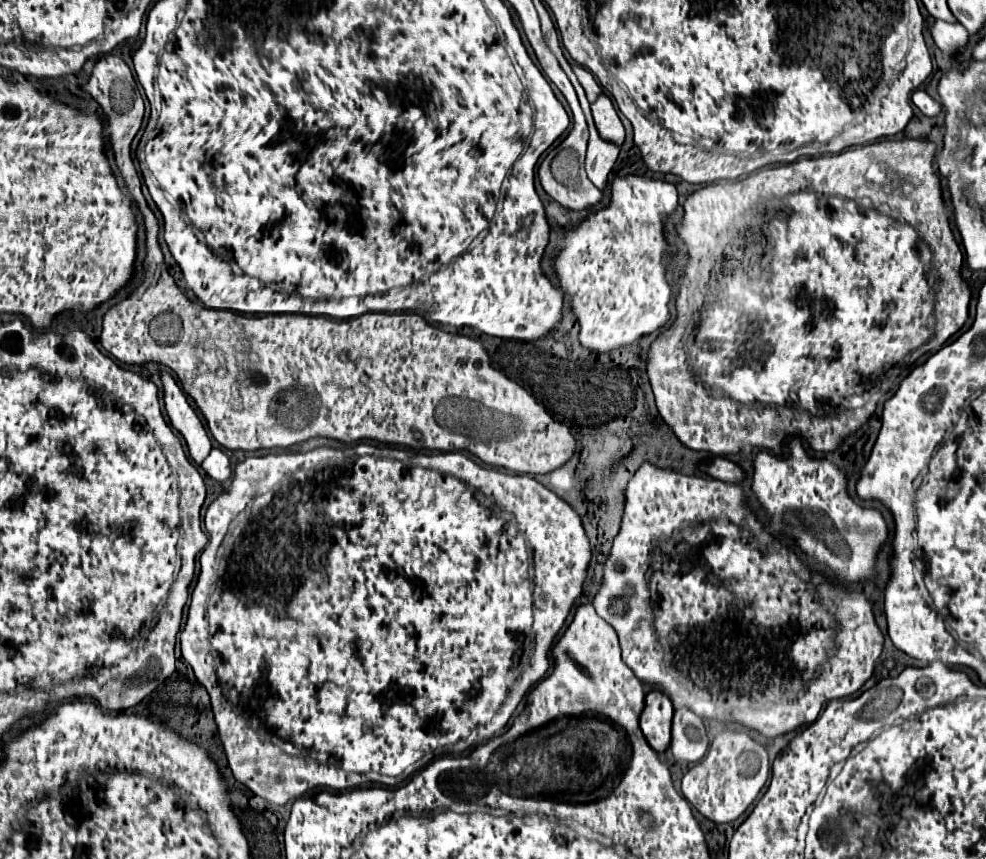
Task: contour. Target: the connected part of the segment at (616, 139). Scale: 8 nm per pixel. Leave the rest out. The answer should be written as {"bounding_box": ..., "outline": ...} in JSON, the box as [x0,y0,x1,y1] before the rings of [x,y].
{"bounding_box":[591,95,625,145],"outline":[[[601,95],[591,105],[591,111],[593,111],[595,125],[597,125],[601,139],[615,143],[615,145],[621,145],[625,139],[625,129],[623,129],[623,123],[621,123],[615,107],[613,107],[613,101],[607,95]]]}

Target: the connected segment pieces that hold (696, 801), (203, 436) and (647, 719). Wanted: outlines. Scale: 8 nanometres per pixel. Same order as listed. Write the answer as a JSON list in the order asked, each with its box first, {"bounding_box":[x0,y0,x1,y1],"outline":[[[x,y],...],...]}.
[{"bounding_box":[683,731,769,823],"outline":[[[735,731],[719,733],[703,761],[691,767],[683,777],[683,795],[685,799],[707,819],[715,823],[731,823],[741,817],[747,807],[757,799],[759,791],[769,779],[769,757],[767,749],[753,741],[749,735]]]},{"bounding_box":[161,373,213,465],"outline":[[[161,373],[161,379],[163,379],[163,389],[165,389],[165,409],[171,419],[171,425],[183,435],[193,461],[201,465],[213,447],[211,439],[199,415],[195,413],[195,409],[191,409],[185,393],[175,383],[175,379],[169,373]]]},{"bounding_box":[641,691,673,753],"outline":[[[651,691],[645,699],[645,709],[641,713],[641,731],[647,743],[657,753],[663,753],[671,743],[671,719],[673,705],[669,697],[661,691]]]}]

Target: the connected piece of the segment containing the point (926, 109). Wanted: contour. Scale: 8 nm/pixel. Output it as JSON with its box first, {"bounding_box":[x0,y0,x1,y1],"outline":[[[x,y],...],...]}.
{"bounding_box":[911,91,943,117],"outline":[[[915,91],[911,99],[913,99],[915,107],[921,109],[923,115],[933,117],[933,115],[939,115],[939,113],[943,111],[943,105],[941,105],[939,101],[935,101],[935,99],[933,99],[929,93],[925,93],[925,91]]]}

